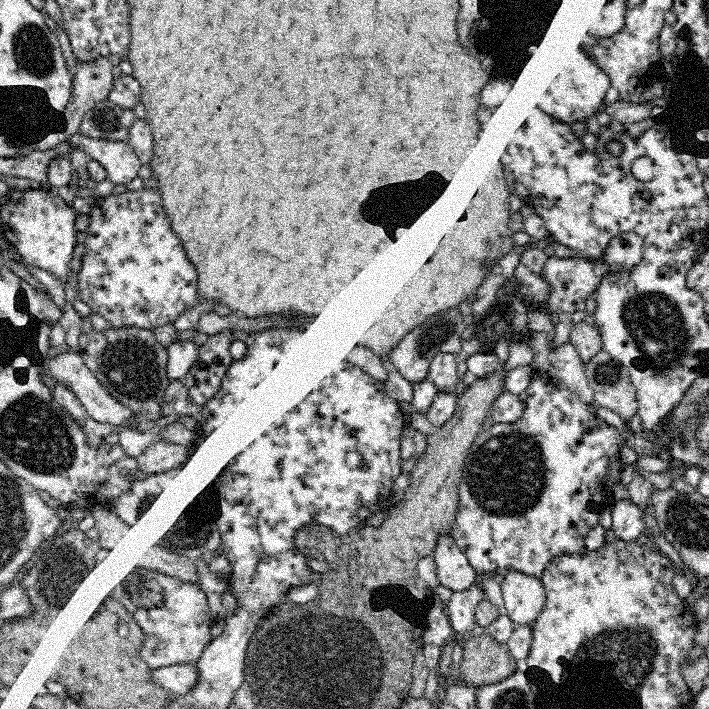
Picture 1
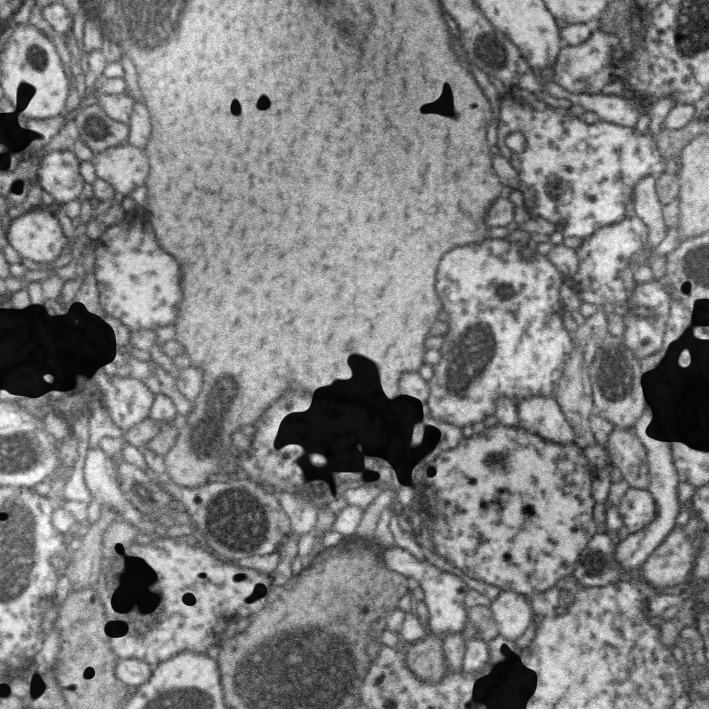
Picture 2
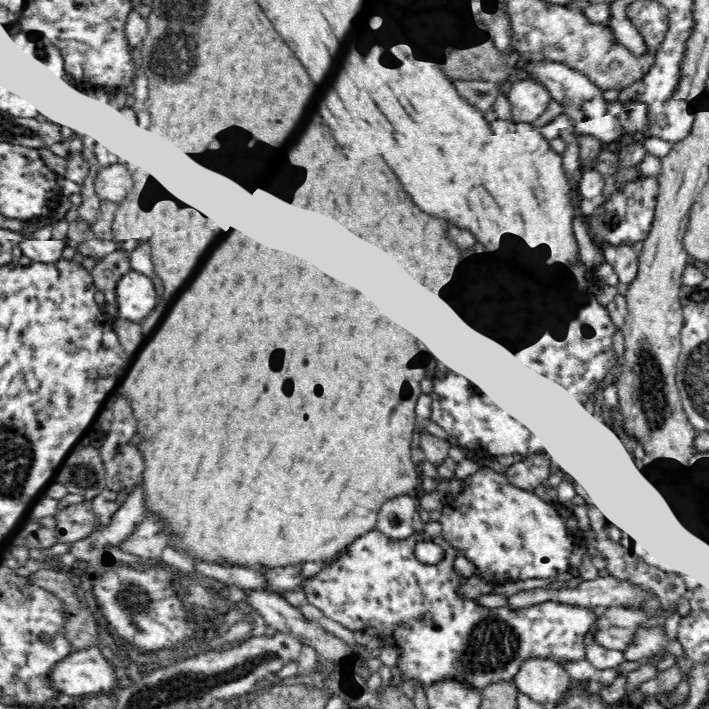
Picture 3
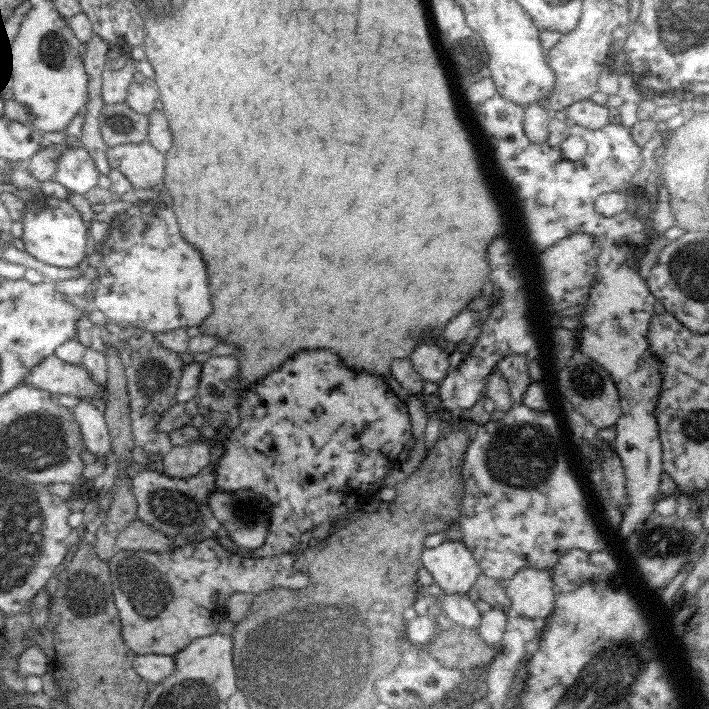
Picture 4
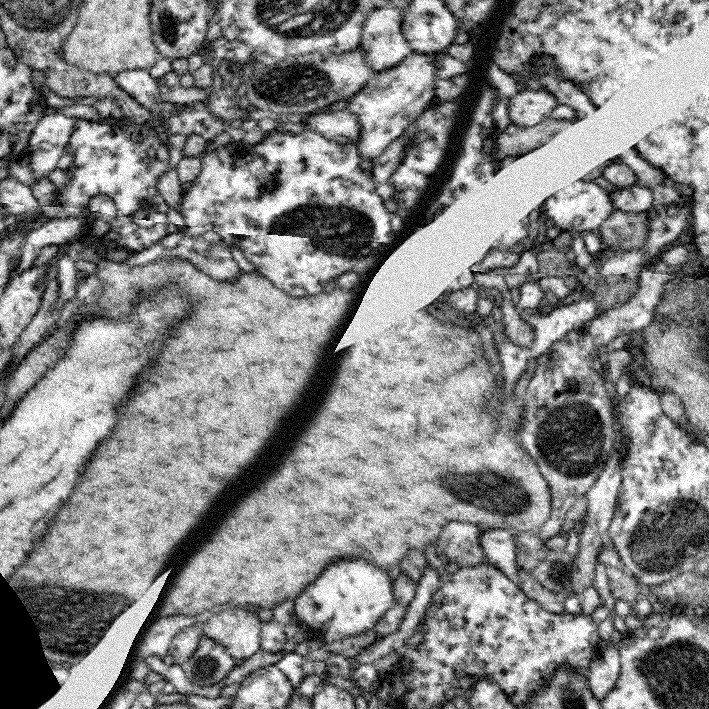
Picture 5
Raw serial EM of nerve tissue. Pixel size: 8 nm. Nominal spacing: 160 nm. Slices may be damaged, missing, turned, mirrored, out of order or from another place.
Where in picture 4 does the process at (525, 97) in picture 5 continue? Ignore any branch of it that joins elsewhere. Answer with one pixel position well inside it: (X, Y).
(531, 594)

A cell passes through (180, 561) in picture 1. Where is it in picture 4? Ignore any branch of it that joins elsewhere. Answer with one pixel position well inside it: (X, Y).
(140, 536)

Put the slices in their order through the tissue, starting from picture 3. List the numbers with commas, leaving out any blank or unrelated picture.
3, 5, 2, 4, 1

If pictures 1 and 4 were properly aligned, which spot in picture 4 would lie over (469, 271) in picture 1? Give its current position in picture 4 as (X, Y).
(497, 248)

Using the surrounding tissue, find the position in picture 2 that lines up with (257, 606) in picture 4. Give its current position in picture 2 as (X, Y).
(248, 610)

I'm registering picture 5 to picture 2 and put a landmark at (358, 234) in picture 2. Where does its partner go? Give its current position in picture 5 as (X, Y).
(277, 385)

